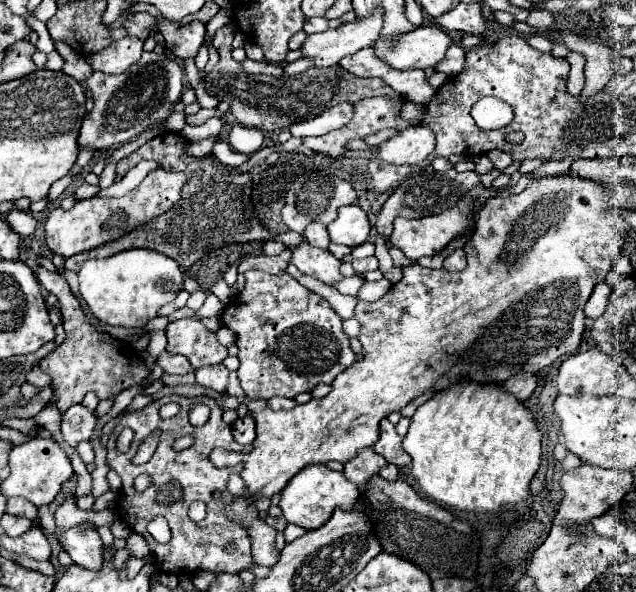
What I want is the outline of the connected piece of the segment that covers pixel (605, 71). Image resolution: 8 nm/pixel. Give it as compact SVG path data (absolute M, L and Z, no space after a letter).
M574 34L562 36L558 40L562 40L570 50L574 50L586 58L586 68L584 68L586 84L584 84L584 90L580 92L582 102L586 102L590 96L600 92L612 80L616 56L614 56L612 48L596 44L596 42L588 42Z

